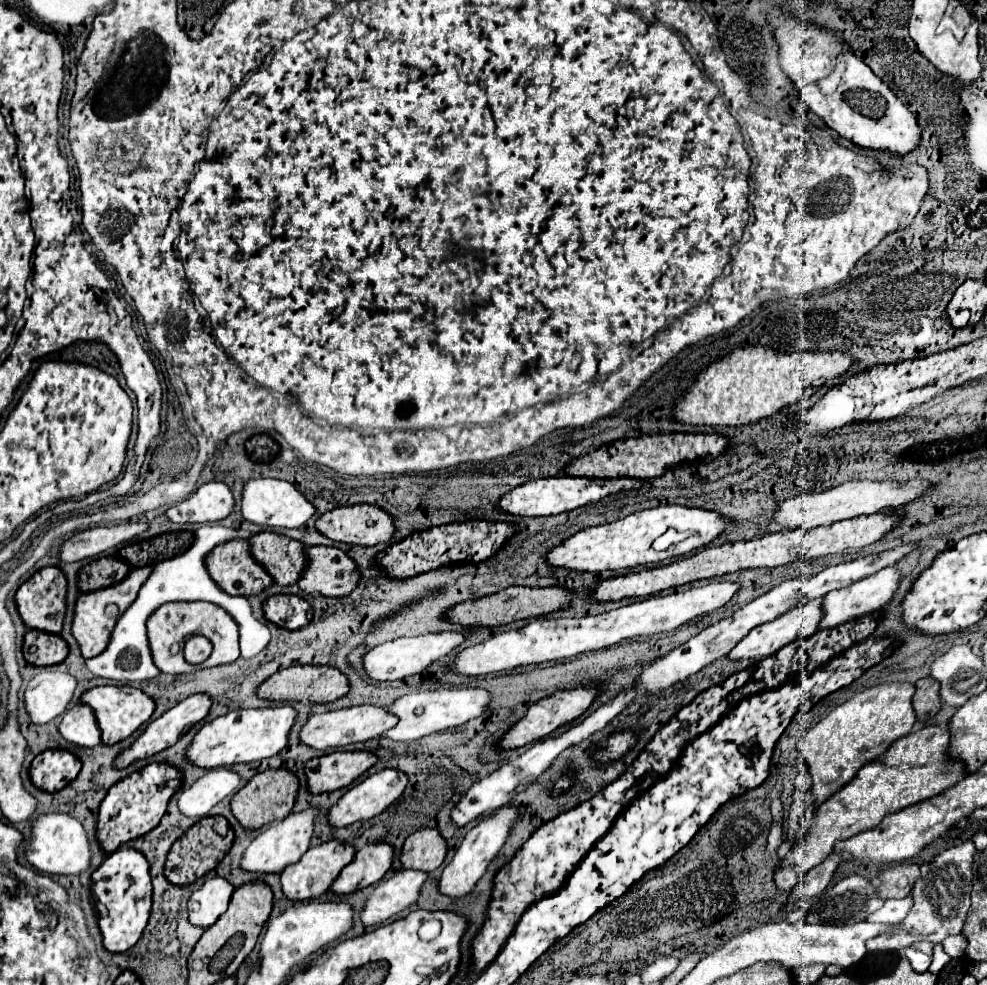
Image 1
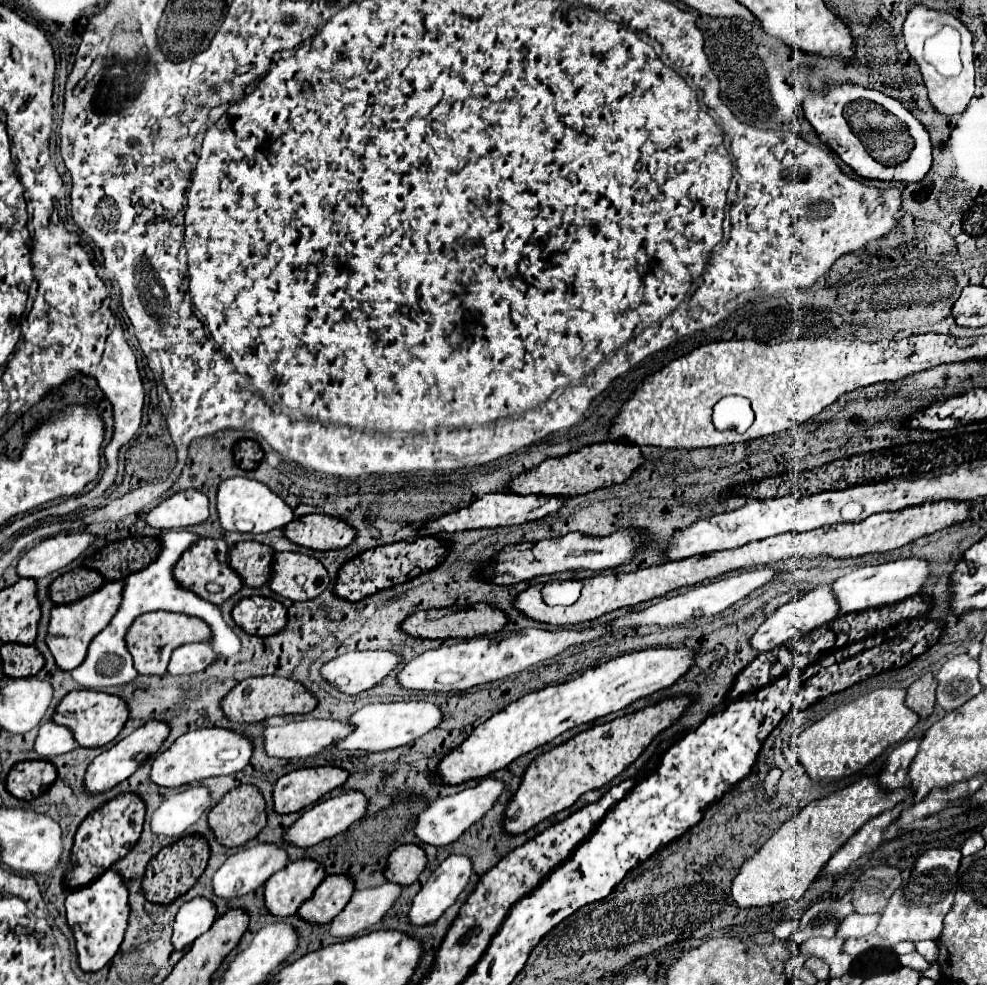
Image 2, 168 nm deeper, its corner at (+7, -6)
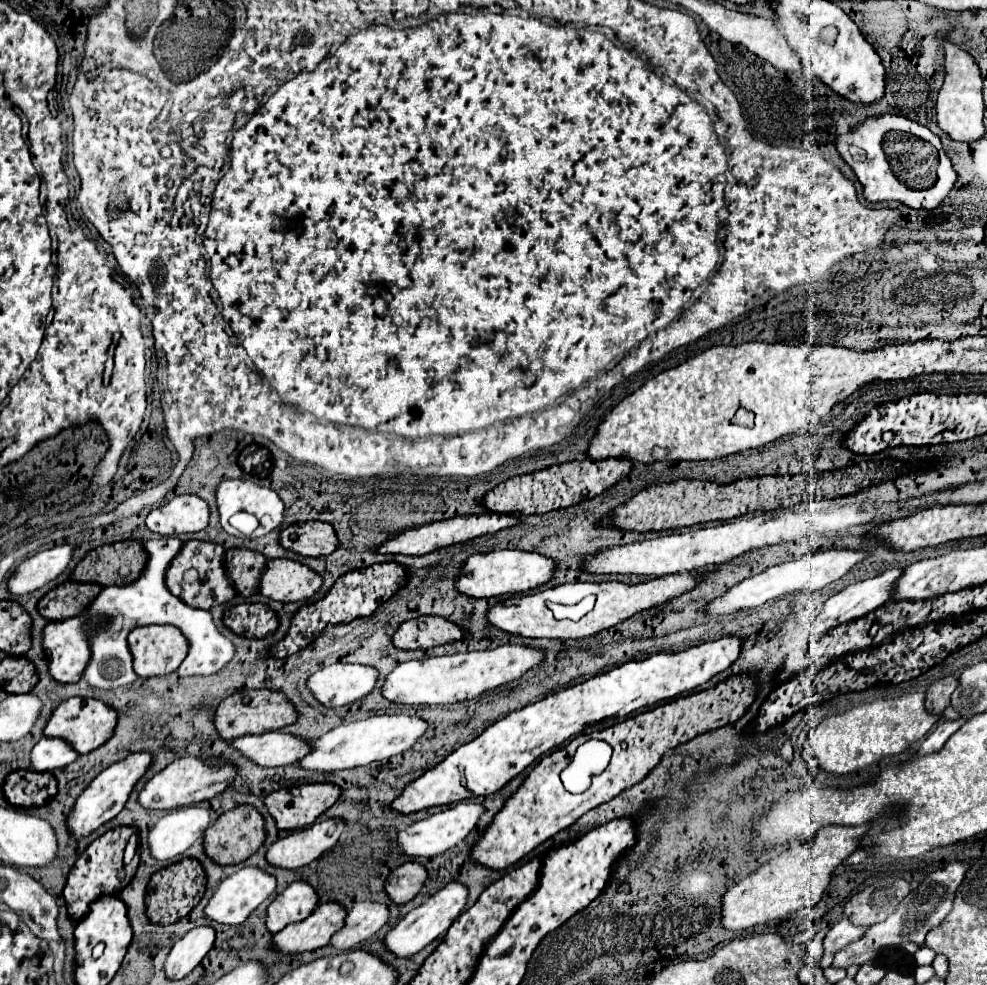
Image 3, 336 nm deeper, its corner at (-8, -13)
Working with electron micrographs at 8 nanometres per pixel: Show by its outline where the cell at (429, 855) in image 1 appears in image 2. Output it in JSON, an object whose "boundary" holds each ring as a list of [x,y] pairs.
{"boundary":[[[401,845],[389,855],[385,879],[397,885],[411,885],[417,881],[427,865],[427,857],[417,845]]]}

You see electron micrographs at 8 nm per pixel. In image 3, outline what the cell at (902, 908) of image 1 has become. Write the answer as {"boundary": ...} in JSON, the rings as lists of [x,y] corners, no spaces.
{"boundary":[[[848,918],[834,924],[832,930],[824,938],[824,958],[820,962],[820,968],[826,968],[828,964],[832,964],[832,954],[836,950],[842,950],[850,942],[860,940],[866,934],[866,930],[868,930],[868,926],[854,926]]]}

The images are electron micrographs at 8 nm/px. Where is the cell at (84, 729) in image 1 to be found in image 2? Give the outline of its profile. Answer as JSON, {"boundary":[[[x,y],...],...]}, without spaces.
{"boundary":[[[51,721],[41,723],[35,745],[33,745],[35,753],[41,759],[49,759],[49,757],[55,757],[55,755],[69,753],[75,747],[77,747],[77,741],[73,739],[73,733],[67,727],[55,725]]]}

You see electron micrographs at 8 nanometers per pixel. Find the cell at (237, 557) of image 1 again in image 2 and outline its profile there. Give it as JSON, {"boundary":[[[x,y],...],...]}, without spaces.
{"boundary":[[[197,539],[197,545],[189,547],[189,551],[181,555],[179,563],[175,563],[173,577],[181,583],[181,587],[193,591],[195,595],[213,605],[221,605],[243,587],[237,573],[229,567],[229,547],[223,539]]]}

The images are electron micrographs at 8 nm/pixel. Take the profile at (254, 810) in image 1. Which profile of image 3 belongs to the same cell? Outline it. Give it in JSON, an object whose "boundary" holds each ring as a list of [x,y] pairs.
{"boundary":[[[250,804],[236,806],[228,812],[224,812],[204,834],[204,850],[206,854],[220,864],[238,864],[244,862],[248,856],[252,856],[260,846],[266,842],[266,828],[264,828],[264,816]]]}

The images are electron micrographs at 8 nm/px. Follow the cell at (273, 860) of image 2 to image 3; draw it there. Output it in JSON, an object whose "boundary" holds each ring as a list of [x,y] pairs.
{"boundary":[[[244,866],[238,872],[234,872],[232,876],[228,876],[226,880],[220,882],[216,894],[212,896],[212,900],[206,906],[206,916],[214,922],[222,922],[222,924],[242,924],[252,910],[256,910],[268,896],[272,896],[272,892],[276,890],[276,878],[268,872],[264,872],[258,866]]]}

